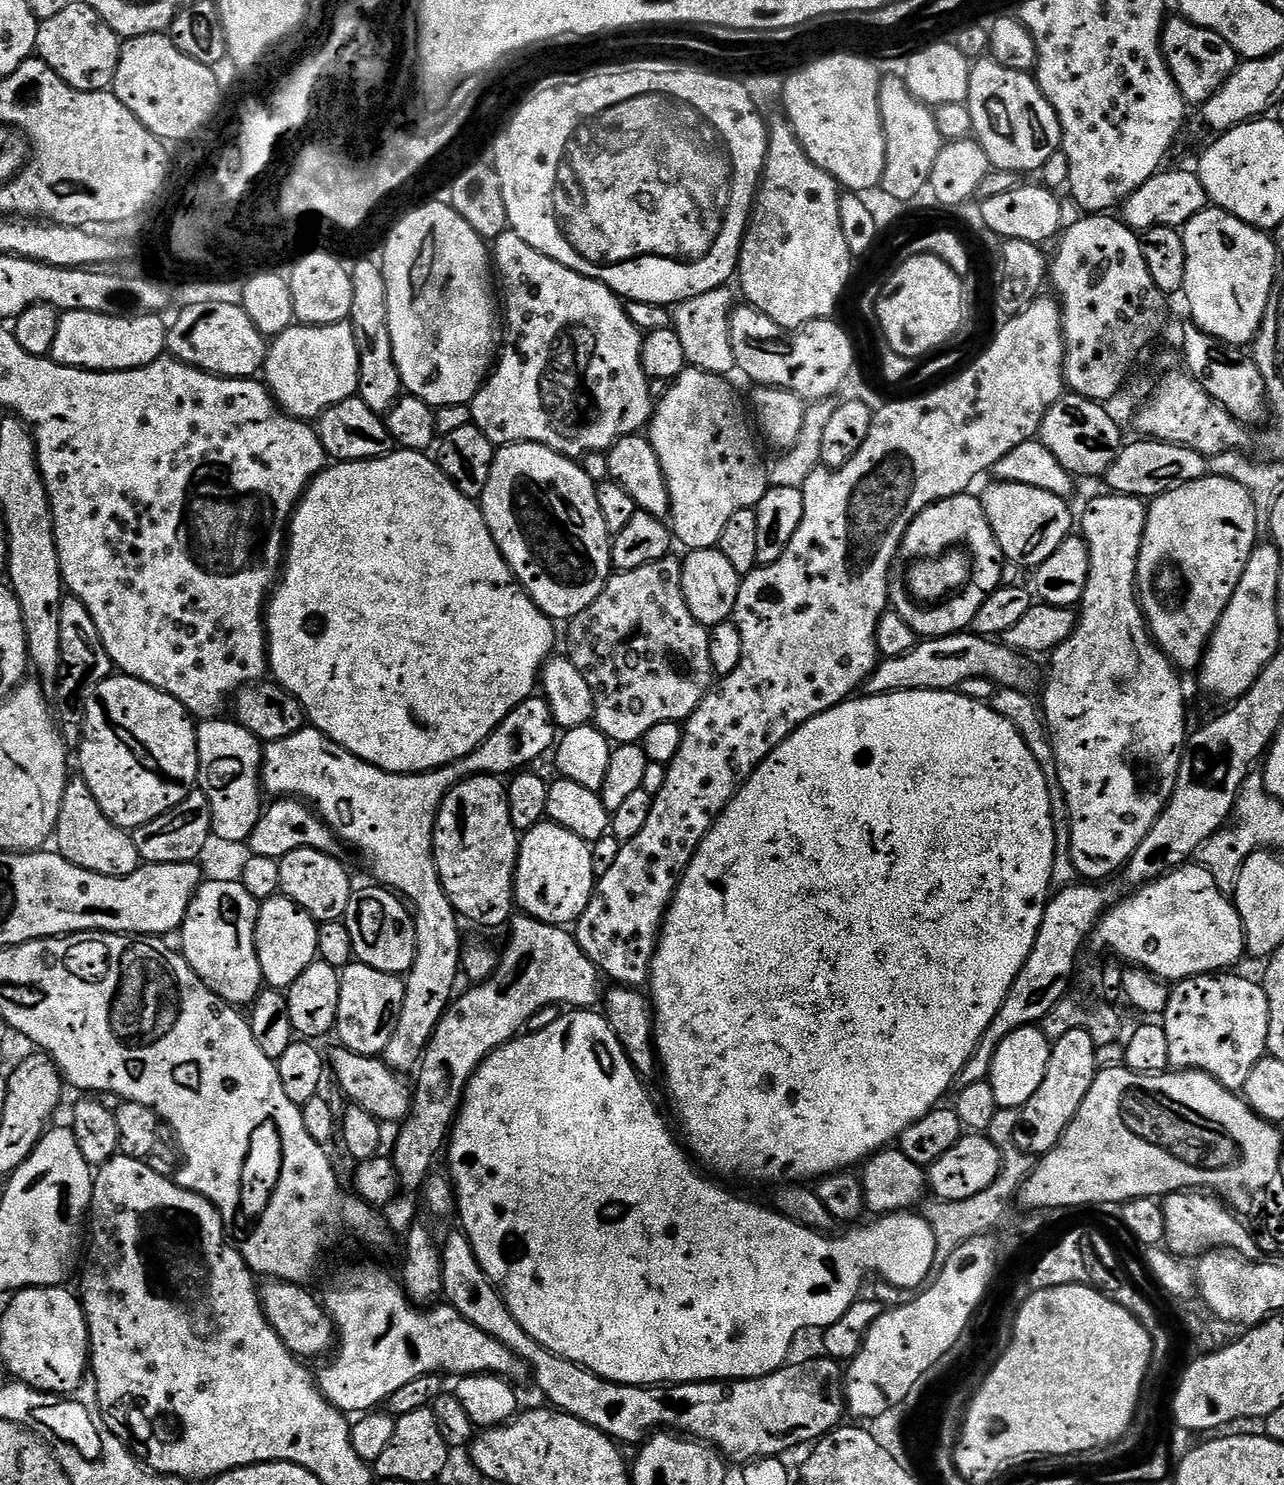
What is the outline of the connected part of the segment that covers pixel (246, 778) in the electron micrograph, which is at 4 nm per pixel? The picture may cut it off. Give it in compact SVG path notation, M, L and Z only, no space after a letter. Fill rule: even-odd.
M224 719L199 721L196 729L200 759L198 788L210 802L214 835L226 842L245 843L260 821L264 753L261 741L250 730Z

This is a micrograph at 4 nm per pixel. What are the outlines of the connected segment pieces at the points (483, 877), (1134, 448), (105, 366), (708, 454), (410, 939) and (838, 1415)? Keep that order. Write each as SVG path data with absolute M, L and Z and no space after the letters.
M491 774L469 776L444 796L434 830L436 869L450 902L465 921L473 920L484 928L500 928L509 923L514 912L516 856L520 853L520 841L514 822L510 822L508 789L503 779Z
M1136 438L1133 444L1125 443L1114 458L1114 462L1104 473L1103 483L1109 484L1117 496L1139 496L1155 498L1182 486L1191 480L1197 480L1208 473L1209 457L1198 454L1181 444L1167 444L1161 440Z
M66 312L58 322L58 338L54 338L51 359L68 368L82 368L93 372L125 372L127 368L141 368L165 355L168 342L167 323L163 324L156 314L136 314L140 316L108 315L102 312Z
M691 366L687 367L684 369L683 374L679 376L676 380L671 381L667 385L668 388L664 392L664 397L661 398L659 397L658 403L655 405L651 421L646 429L646 435L650 443L654 446L654 454L658 454L658 462L662 466L662 472L664 474L664 477L666 478L666 486L668 487L668 503L670 505L670 527L674 533L675 539L677 541L680 540L682 543L685 544L685 549L691 550L693 552L697 552L698 550L702 550L703 548L714 548L717 547L720 543L720 539L722 538L722 530L723 528L726 527L726 522L730 522L730 517L736 513L737 510L742 510L743 508L755 508L756 504L758 502L762 502L762 498L764 497L765 494L768 493L769 490L769 482L768 482L768 469L769 465L767 463L764 464L764 460L762 457L760 457L760 448L758 445L756 445L756 440L754 437L752 437L752 428L753 425L750 423L748 425L748 420L746 417L744 417L744 408L742 405L740 405L740 400L738 397L736 397L736 392L734 389L732 389L732 384L731 384L731 379L725 378L723 376L719 376L718 374L714 374L713 372L704 372L701 370L701 368L693 368Z
M357 887L353 891L343 922L354 942L354 957L374 970L406 974L416 957L416 921L409 905L397 893L383 887Z
M455 1230L448 1237L443 1237L440 1253L442 1254L442 1286L443 1299L466 1322L478 1326L490 1338L498 1338L502 1346L506 1346L530 1369L531 1379L536 1379L540 1392L553 1409L570 1414L579 1420L585 1420L599 1432L605 1432L613 1440L624 1444L636 1444L648 1439L653 1430L675 1430L687 1434L717 1450L725 1457L747 1462L762 1456L783 1457L783 1452L796 1448L799 1444L811 1445L822 1436L827 1436L833 1428L846 1416L844 1399L845 1369L835 1360L822 1359L805 1364L788 1364L768 1376L760 1376L757 1380L730 1380L727 1382L705 1382L703 1384L665 1384L663 1386L641 1386L639 1384L619 1384L603 1380L595 1376L589 1368L570 1362L550 1350L546 1350L510 1314L499 1287L482 1270L478 1258L474 1254L474 1246L470 1246L470 1238L463 1231Z

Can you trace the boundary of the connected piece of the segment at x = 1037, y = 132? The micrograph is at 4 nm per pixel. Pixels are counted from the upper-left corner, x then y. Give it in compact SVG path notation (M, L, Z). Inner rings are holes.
M991 58L972 64L966 101L975 139L986 150L989 165L1021 174L1039 173L1050 154L1061 151L1060 119L1036 84L1035 75L1010 70Z

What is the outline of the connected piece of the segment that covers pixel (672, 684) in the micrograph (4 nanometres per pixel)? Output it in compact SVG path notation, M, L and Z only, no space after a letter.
M669 554L664 560L650 562L650 566L638 566L638 570L616 572L609 576L602 594L598 594L598 598L594 598L594 602L590 602L590 606L586 606L586 610L582 610L582 614L575 616L567 628L568 649L566 649L566 655L569 660L574 662L574 666L578 666L582 678L586 678L586 682L590 682L590 690L594 694L594 702L596 703L594 726L602 735L607 736L609 741L616 744L635 744L643 741L644 735L662 722L687 721L688 717L694 714L694 710L702 702L704 695L713 686L714 673L710 662L709 629L696 621L694 614L690 614L690 606L686 606L686 598L682 590L682 564L679 559L675 560L675 555Z

